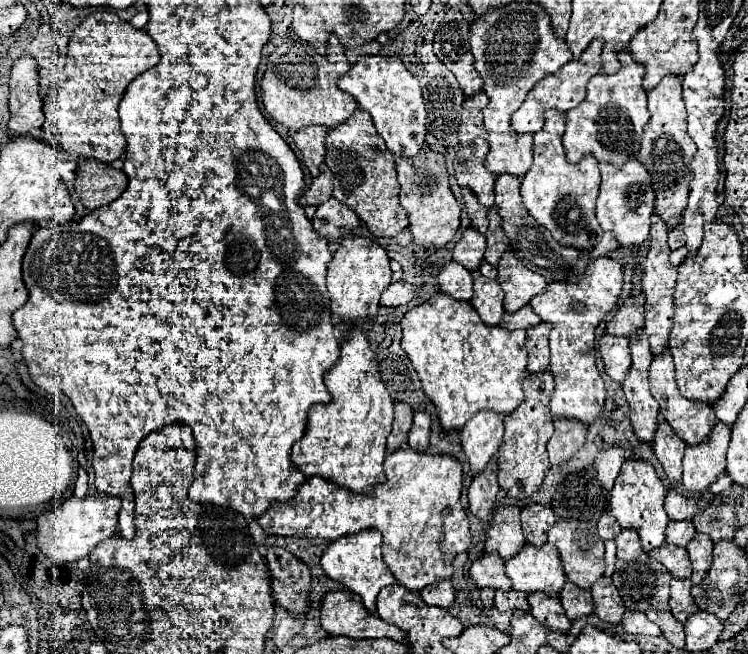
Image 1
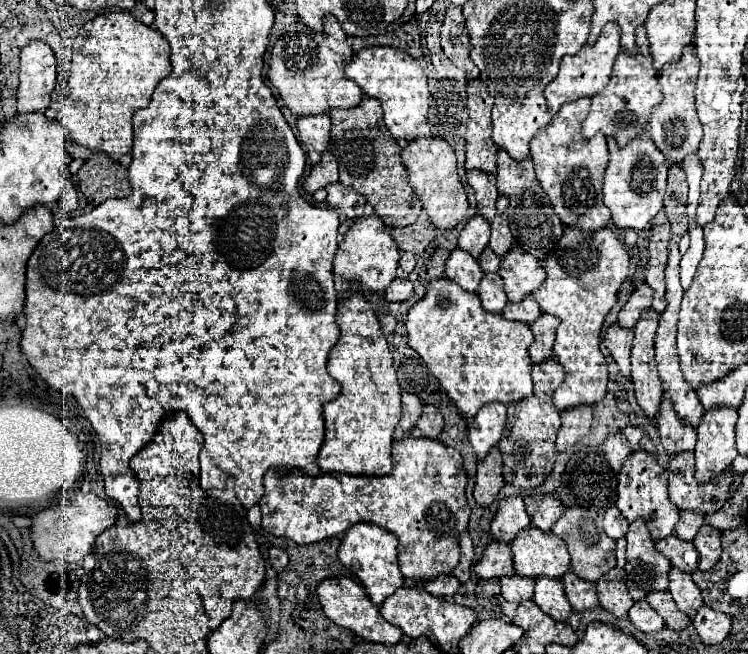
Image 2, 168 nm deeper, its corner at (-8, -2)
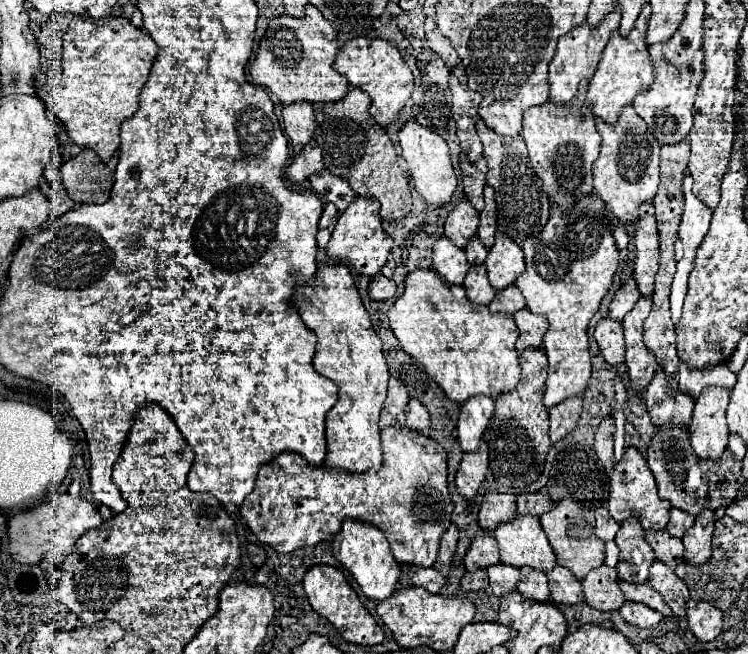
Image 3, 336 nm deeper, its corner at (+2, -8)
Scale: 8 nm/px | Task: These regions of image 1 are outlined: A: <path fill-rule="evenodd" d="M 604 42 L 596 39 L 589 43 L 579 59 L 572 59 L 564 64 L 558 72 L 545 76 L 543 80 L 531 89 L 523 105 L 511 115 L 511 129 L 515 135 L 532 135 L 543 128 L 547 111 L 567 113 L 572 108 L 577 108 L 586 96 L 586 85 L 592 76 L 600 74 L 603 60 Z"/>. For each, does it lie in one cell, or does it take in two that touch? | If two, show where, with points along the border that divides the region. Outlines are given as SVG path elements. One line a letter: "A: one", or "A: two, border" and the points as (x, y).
A: one

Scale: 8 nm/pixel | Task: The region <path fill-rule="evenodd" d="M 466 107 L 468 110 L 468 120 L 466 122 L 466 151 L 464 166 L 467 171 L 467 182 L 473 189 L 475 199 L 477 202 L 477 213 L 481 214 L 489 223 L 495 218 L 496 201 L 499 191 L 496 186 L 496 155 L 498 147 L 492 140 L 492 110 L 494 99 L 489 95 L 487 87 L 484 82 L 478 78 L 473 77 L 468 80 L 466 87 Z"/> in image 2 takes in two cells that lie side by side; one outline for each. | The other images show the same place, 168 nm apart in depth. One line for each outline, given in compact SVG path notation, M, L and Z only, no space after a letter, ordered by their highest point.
M478 76L468 80L465 93L468 110L465 133L465 170L496 173L498 147L492 140L494 99Z
M469 170L466 174L467 182L477 199L477 213L491 223L497 212L497 197L500 196L496 186L496 173Z

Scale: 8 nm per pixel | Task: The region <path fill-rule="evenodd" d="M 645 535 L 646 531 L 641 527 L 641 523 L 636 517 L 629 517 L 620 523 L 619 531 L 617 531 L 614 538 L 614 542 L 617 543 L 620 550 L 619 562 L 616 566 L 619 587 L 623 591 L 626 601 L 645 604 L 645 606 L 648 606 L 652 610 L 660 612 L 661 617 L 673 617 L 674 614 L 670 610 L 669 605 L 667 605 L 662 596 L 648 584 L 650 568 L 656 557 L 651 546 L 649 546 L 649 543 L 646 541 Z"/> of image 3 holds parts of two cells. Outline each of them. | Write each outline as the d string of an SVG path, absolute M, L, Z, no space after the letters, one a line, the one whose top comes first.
M629 517L620 523L614 538L620 550L616 566L618 581L648 583L650 568L656 557L645 535L646 531L636 517Z
M619 581L619 587L623 591L626 601L645 604L645 606L648 606L652 610L660 612L661 617L673 617L674 614L670 610L669 605L666 604L662 596L660 596L648 583L631 584L629 582Z

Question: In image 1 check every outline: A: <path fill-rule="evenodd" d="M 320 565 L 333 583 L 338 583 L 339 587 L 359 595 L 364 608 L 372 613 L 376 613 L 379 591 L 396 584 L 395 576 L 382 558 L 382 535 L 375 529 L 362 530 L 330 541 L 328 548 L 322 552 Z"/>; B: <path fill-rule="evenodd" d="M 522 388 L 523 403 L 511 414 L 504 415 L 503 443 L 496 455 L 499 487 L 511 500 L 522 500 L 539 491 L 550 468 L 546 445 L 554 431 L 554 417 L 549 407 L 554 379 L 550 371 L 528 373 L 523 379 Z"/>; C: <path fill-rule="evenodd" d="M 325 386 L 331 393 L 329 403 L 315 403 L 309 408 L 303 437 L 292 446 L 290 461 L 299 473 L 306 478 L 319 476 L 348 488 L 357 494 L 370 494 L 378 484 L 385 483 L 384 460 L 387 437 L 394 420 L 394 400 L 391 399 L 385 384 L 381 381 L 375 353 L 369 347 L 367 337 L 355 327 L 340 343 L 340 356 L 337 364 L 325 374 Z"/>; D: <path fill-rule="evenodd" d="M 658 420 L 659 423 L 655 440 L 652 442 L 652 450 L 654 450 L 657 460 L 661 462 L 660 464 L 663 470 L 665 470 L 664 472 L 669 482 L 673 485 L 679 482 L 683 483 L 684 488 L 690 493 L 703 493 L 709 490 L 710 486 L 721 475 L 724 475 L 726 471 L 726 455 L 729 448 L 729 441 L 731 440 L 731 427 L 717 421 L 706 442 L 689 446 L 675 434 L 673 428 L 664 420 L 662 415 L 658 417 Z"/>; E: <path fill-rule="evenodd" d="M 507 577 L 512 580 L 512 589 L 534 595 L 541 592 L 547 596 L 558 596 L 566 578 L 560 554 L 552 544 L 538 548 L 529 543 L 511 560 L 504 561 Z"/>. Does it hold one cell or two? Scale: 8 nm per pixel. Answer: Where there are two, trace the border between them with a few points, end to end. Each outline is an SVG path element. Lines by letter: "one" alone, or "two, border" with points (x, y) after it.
A: one
B: one
C: one
D: two, border (686, 445), (681, 461), (680, 481)
E: one

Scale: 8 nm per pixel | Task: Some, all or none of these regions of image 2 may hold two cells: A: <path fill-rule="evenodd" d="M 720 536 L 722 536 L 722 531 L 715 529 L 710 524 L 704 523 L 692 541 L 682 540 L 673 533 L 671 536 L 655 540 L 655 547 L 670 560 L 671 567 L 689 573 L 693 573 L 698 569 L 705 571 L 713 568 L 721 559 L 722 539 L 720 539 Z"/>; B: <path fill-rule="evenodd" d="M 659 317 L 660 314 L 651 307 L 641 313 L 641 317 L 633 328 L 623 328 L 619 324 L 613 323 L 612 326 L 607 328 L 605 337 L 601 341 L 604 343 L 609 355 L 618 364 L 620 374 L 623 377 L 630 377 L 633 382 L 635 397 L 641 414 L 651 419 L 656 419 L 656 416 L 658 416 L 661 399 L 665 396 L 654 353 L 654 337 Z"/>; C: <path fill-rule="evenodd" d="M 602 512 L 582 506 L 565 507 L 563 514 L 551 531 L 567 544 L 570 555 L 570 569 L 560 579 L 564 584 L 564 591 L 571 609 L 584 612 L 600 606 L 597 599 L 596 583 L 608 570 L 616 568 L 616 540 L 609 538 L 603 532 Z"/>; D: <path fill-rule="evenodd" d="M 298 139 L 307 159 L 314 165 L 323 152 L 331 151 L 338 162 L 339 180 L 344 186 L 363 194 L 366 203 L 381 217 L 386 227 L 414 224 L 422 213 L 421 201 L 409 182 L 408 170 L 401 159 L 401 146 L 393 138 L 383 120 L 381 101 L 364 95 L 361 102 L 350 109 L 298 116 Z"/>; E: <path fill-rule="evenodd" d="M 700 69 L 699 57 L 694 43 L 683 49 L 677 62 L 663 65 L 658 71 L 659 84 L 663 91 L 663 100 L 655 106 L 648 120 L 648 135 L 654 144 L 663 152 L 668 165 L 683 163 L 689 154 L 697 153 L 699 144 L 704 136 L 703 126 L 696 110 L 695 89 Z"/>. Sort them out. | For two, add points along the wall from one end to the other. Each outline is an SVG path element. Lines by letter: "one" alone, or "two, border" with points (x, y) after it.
A: two, border (692, 541), (697, 553), (698, 568)
B: two, border (632, 328), (633, 336), (629, 359), (630, 376)
C: two, border (570, 569), (579, 577), (592, 580), (595, 583)
D: two, border (328, 112), (330, 119), (328, 148)
E: one

